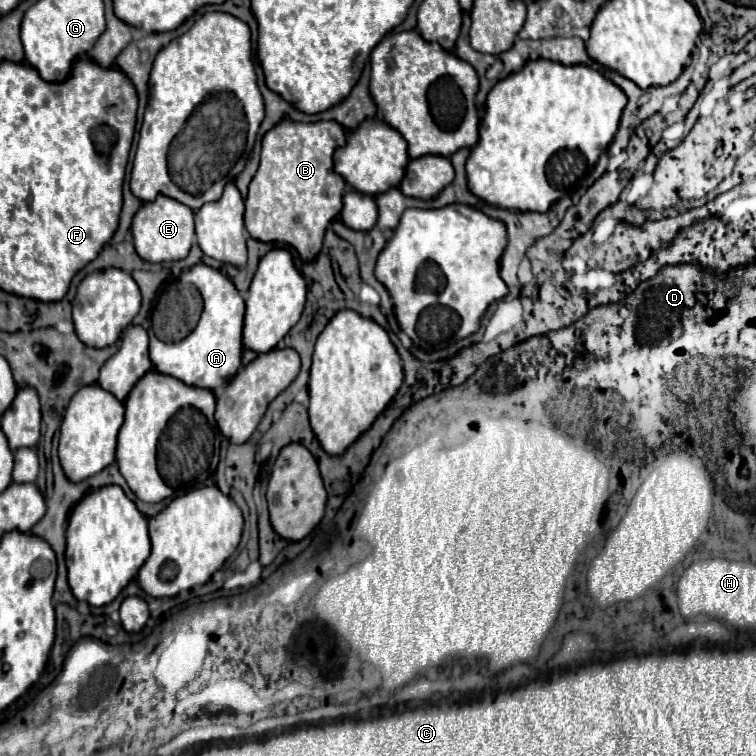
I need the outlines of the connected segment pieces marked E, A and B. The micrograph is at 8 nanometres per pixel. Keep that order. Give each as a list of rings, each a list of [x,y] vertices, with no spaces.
[[[157,196],[153,202],[145,202],[133,218],[133,242],[137,254],[143,260],[151,262],[167,262],[167,260],[181,260],[189,254],[193,246],[193,210],[169,196]]]
[[[195,264],[193,268],[183,272],[183,278],[189,282],[195,282],[203,294],[205,308],[203,308],[201,320],[187,338],[183,338],[181,342],[175,342],[175,344],[165,344],[151,334],[149,354],[151,354],[153,366],[157,372],[179,378],[187,386],[217,390],[217,388],[223,388],[241,366],[245,300],[239,294],[239,290],[235,288],[233,280],[223,276],[219,270],[215,270],[211,266]]]
[[[283,120],[263,136],[261,164],[255,178],[249,184],[245,200],[245,226],[247,232],[261,242],[283,242],[295,246],[303,260],[313,260],[321,250],[325,228],[341,212],[341,198],[345,192],[345,180],[333,170],[333,152],[345,144],[345,130],[339,122],[293,122]]]

